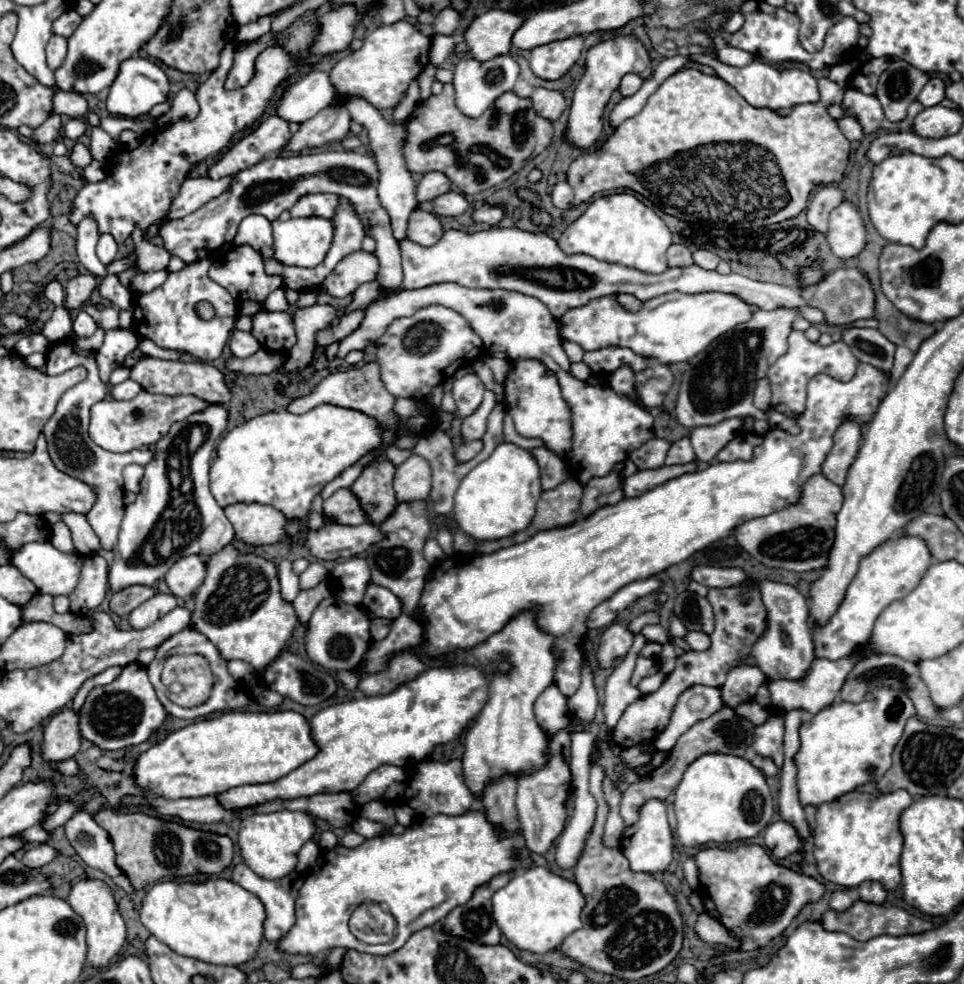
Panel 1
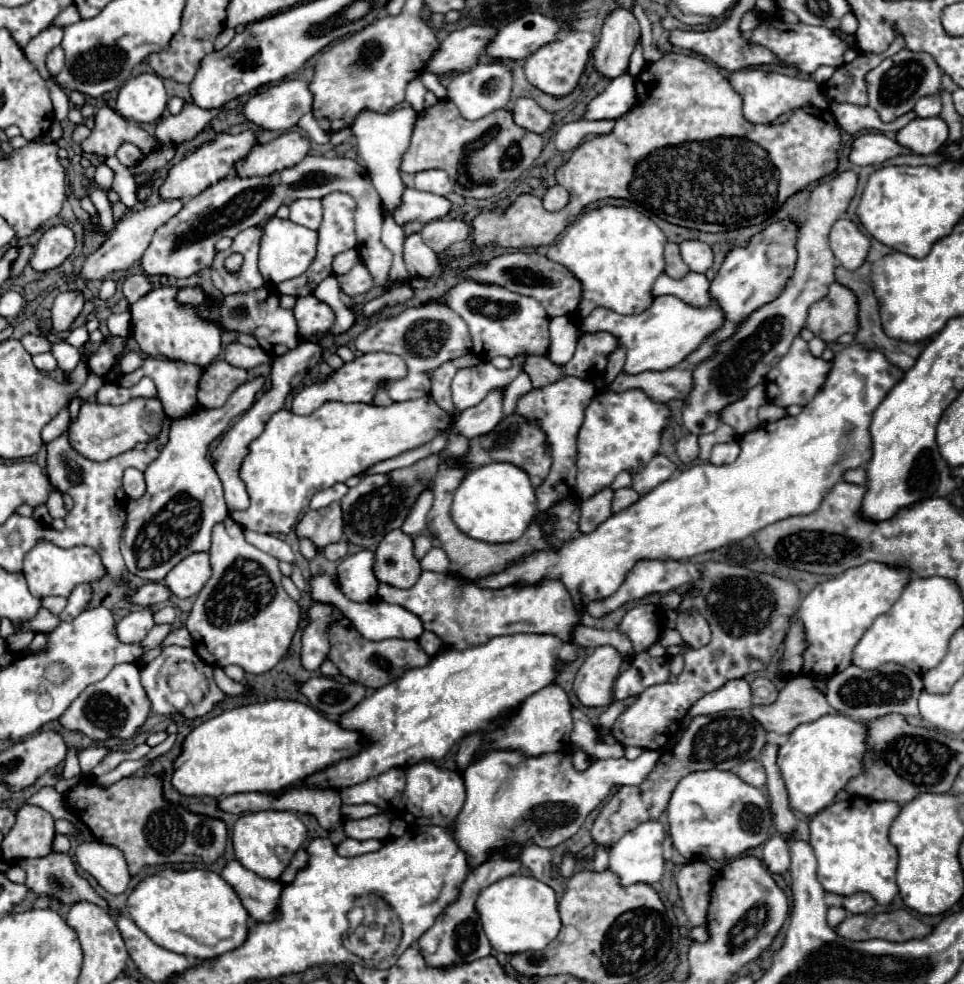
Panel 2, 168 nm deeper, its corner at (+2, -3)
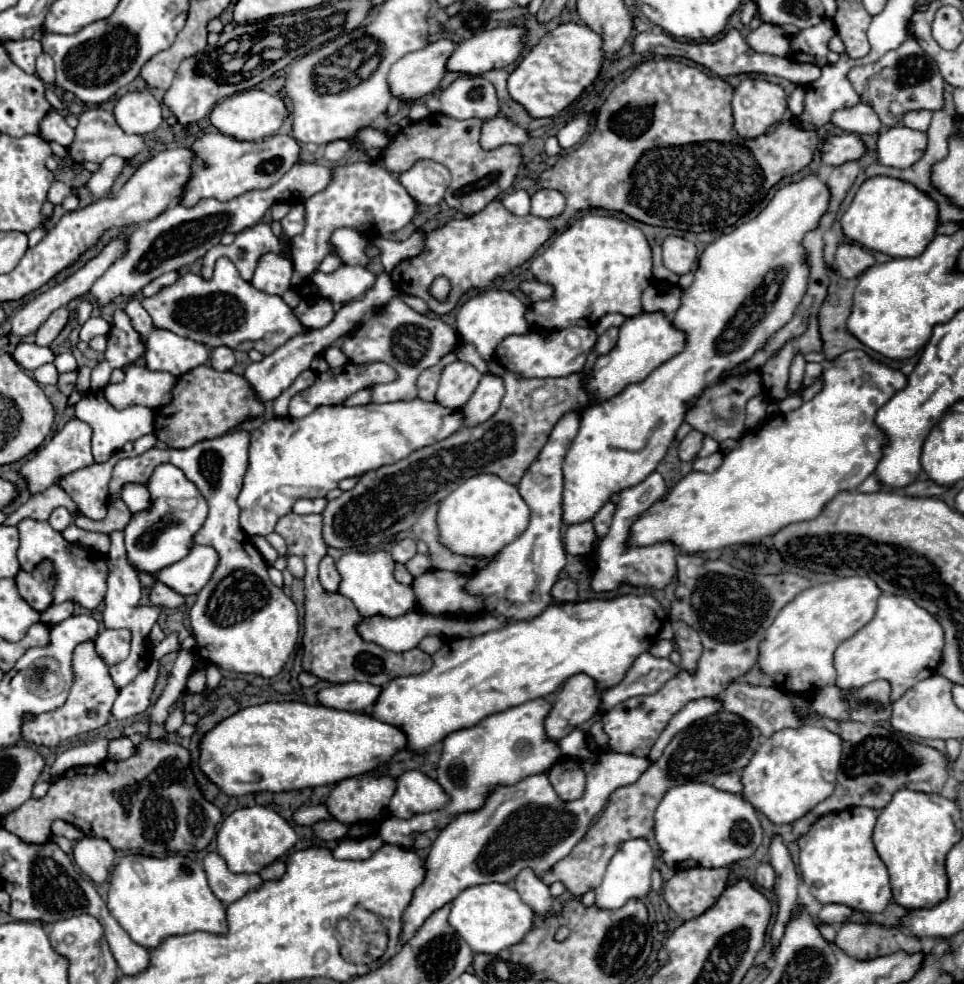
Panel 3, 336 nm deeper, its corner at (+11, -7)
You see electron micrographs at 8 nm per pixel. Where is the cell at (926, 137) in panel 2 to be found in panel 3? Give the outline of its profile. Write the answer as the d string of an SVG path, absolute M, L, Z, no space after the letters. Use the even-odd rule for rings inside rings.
M904 125L890 127L888 131L880 133L876 151L878 151L878 163L898 169L908 169L914 165L920 155L924 155L928 139L922 131L912 131Z

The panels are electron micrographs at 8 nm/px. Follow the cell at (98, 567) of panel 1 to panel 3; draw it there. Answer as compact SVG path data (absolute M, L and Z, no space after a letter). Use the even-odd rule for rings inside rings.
M64 601L60 605L50 605L46 611L40 613L40 621L48 623L48 625L56 625L64 619L68 619L74 613L74 603L72 601Z

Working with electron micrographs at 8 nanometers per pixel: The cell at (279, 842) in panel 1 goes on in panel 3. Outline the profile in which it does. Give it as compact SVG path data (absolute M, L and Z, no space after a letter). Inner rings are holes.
M244 807L244 809L236 809L234 813L230 813L216 835L216 849L218 855L226 861L230 871L236 873L258 873L260 869L264 869L266 865L274 863L276 859L284 857L296 843L296 833L294 829L272 809L268 807Z

